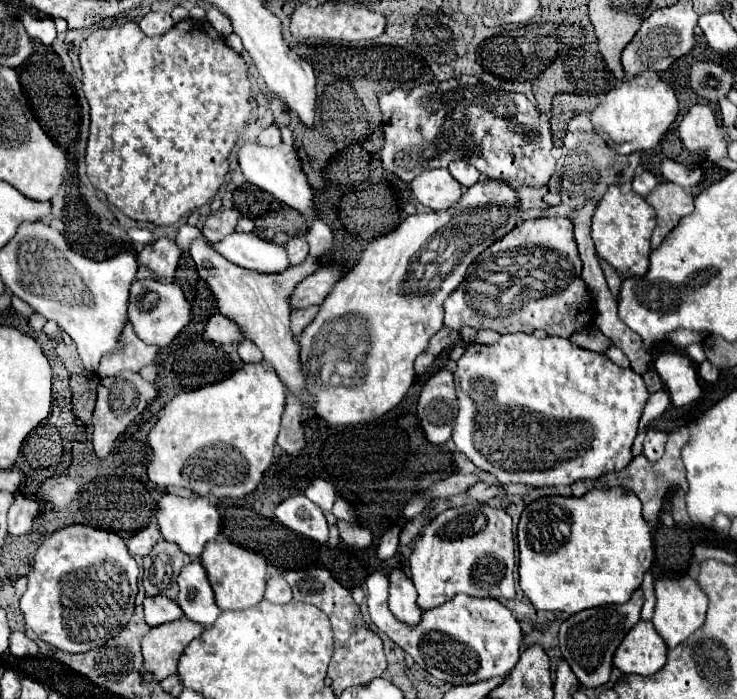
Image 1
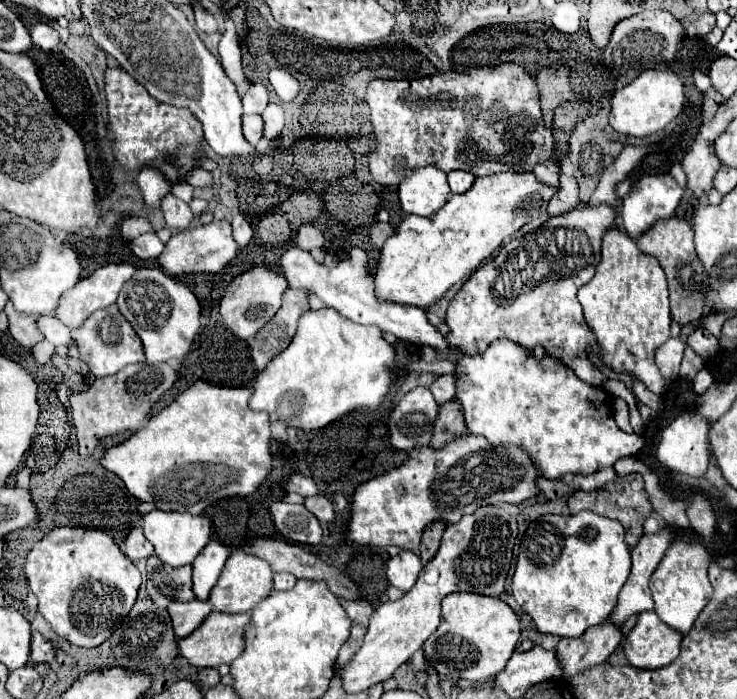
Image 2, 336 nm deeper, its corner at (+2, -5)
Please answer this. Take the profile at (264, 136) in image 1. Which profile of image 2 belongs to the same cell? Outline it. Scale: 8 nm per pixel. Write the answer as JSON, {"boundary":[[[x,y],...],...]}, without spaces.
{"boundary":[[[245,115],[243,117],[243,135],[251,145],[263,137],[263,119],[259,115]]]}

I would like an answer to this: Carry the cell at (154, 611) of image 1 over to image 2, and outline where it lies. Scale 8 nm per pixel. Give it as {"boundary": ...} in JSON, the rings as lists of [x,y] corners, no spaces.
{"boundary":[[[193,599],[189,603],[171,603],[167,607],[177,637],[187,637],[189,633],[193,633],[211,611],[213,611],[211,603],[199,599]]]}

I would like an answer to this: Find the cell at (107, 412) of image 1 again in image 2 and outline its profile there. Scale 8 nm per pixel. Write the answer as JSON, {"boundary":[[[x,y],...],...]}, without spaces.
{"boundary":[[[135,363],[123,367],[119,373],[109,377],[97,377],[89,389],[73,393],[71,401],[71,419],[77,429],[79,453],[83,457],[93,455],[95,447],[103,437],[111,437],[123,431],[137,431],[145,425],[151,405],[175,383],[177,373],[167,363]]]}

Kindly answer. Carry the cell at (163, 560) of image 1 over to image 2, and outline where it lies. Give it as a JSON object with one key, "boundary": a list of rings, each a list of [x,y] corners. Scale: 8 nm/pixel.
{"boundary":[[[159,557],[147,559],[147,591],[155,605],[167,607],[171,601],[191,601],[191,565],[169,567]]]}

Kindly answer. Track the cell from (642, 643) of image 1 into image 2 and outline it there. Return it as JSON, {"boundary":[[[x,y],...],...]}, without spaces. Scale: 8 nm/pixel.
{"boundary":[[[645,611],[623,641],[625,657],[629,665],[639,669],[665,667],[679,655],[681,637],[683,635],[663,623],[655,611]]]}

